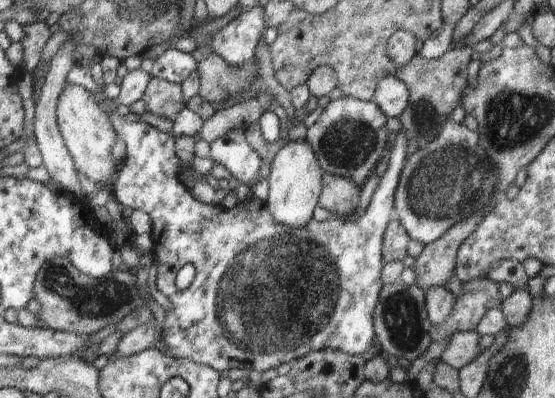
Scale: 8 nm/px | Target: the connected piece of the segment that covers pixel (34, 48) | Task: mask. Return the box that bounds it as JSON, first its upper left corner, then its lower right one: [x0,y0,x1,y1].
[20,21,53,72]

